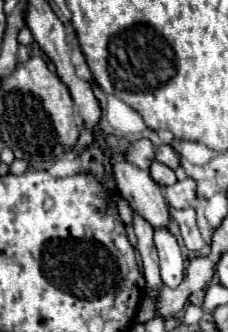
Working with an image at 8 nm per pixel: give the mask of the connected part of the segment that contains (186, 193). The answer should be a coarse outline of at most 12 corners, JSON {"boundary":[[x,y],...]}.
{"boundary":[[191,177],[167,187],[167,201],[175,209],[195,205]]}

